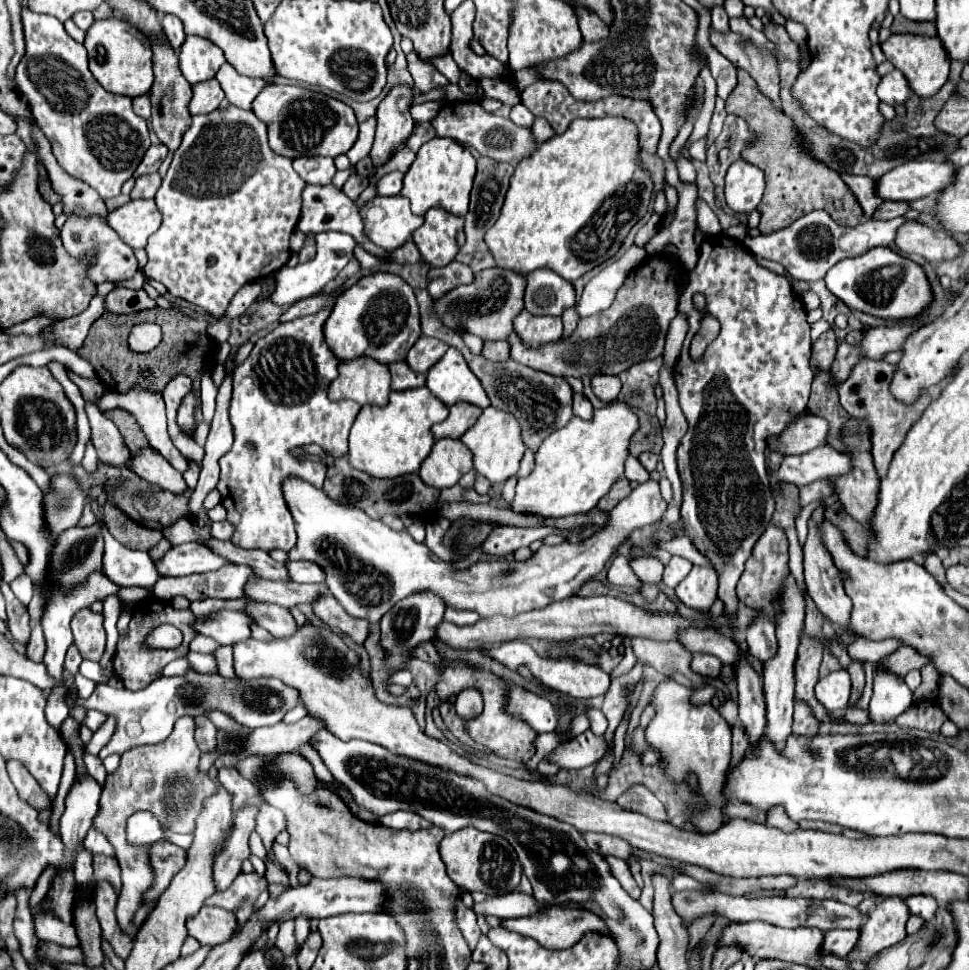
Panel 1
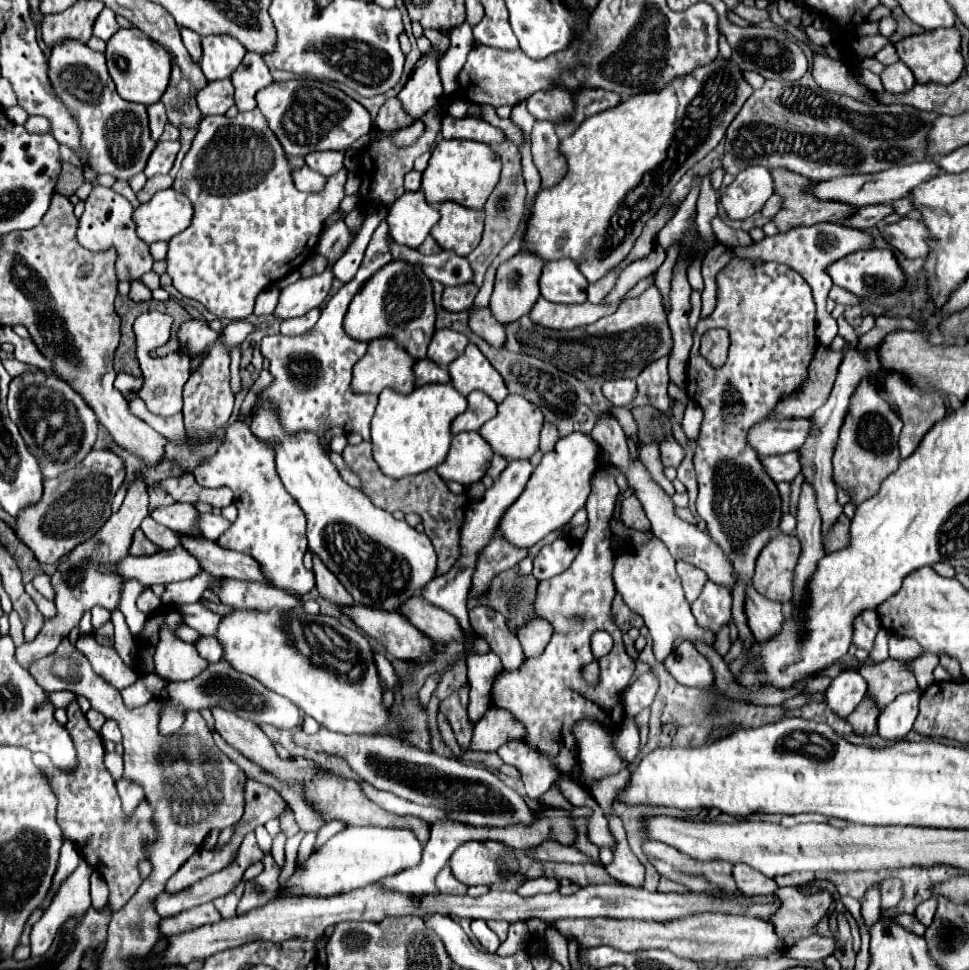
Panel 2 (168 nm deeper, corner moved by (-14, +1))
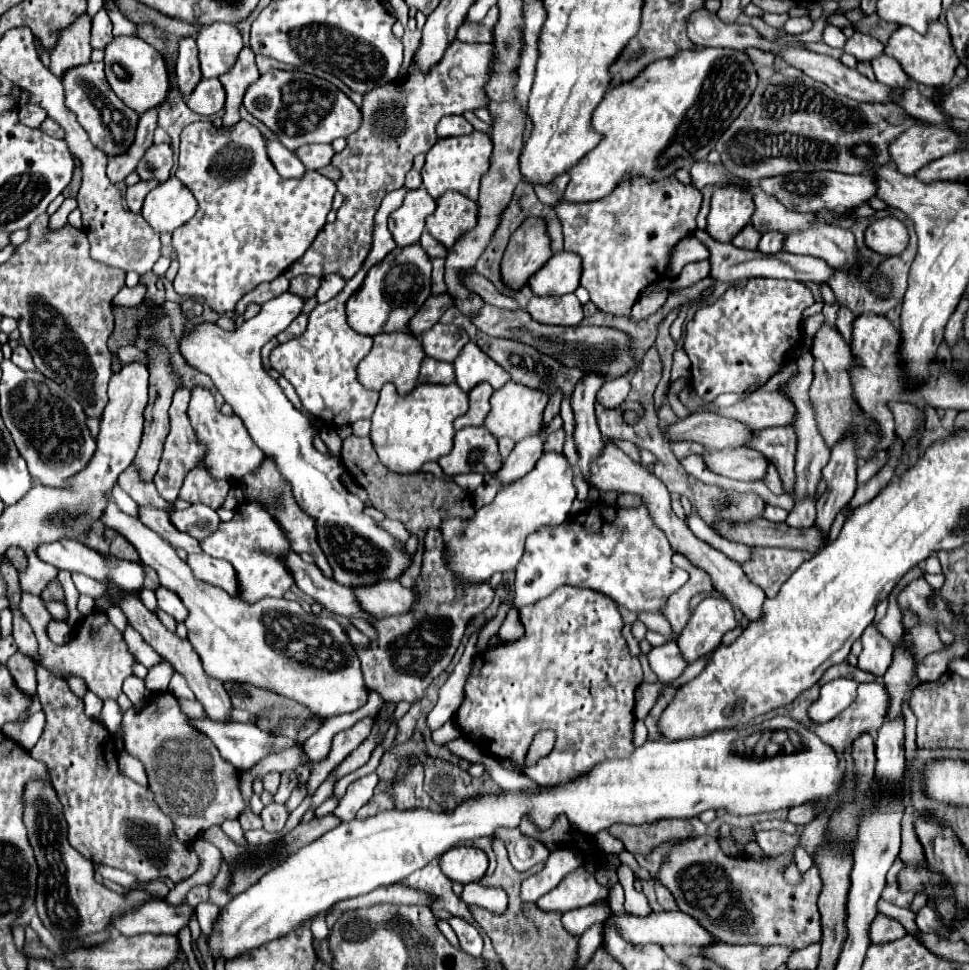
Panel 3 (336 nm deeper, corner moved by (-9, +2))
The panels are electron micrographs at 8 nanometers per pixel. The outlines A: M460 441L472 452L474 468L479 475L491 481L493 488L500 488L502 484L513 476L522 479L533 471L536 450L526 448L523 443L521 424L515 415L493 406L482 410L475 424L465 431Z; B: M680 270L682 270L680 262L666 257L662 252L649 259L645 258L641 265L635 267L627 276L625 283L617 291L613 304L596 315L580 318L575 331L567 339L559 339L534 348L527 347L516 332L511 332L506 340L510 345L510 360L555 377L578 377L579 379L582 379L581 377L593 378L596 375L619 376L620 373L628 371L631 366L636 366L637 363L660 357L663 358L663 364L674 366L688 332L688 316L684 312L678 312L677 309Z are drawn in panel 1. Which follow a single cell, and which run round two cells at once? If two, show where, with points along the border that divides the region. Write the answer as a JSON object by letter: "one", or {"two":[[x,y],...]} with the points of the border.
{"A":{"two":[[526,448],[519,461],[516,475]]},"B":{"two":[[678,312],[669,323],[661,357]]}}

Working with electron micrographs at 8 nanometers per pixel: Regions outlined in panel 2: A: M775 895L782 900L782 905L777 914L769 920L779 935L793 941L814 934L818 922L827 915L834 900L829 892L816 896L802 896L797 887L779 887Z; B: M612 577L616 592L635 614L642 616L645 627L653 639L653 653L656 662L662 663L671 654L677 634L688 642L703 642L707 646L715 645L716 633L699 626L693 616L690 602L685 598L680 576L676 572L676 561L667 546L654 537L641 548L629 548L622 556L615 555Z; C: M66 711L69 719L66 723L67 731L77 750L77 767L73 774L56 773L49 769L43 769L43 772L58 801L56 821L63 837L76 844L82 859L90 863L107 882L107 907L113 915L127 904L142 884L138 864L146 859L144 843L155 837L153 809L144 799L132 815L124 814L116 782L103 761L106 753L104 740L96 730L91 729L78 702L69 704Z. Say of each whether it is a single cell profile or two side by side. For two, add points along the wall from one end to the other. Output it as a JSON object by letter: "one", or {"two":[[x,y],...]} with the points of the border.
{"A":"one","B":"one","C":"one"}

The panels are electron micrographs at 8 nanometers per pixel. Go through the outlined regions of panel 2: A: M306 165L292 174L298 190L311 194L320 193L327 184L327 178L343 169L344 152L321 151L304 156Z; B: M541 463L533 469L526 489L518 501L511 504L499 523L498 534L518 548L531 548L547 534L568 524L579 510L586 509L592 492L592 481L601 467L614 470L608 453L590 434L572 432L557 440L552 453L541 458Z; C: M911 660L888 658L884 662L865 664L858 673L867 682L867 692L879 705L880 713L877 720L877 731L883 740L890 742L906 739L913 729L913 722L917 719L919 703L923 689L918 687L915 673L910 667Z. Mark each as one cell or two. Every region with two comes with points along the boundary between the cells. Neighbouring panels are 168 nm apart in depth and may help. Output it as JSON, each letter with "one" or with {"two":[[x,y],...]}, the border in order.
{"A":{"two":[[306,165],[318,171],[326,178]]},"B":"one","C":{"two":[[917,687],[899,693],[880,709]]}}

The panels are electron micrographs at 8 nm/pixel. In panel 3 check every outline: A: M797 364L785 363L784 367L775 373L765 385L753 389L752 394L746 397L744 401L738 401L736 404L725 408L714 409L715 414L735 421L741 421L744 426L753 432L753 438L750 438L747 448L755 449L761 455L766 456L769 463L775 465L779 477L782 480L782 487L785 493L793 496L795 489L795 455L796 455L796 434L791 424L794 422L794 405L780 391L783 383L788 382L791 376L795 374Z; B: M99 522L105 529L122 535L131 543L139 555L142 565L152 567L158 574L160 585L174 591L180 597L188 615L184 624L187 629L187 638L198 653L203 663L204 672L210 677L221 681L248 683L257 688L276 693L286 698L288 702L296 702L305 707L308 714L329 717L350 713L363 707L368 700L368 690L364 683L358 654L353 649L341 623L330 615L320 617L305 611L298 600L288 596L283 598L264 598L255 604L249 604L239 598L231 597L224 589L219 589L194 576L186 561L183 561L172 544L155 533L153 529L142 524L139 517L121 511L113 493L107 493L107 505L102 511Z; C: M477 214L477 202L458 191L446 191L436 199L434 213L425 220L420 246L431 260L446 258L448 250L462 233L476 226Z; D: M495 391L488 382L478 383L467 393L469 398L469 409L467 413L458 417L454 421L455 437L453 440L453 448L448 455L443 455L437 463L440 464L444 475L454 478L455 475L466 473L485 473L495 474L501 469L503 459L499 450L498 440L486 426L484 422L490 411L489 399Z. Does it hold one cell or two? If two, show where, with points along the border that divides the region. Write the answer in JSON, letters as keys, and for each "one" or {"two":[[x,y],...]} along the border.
{"A":{"two":[[790,425],[768,426],[753,432]]},"B":"one","C":{"two":[[424,230],[429,232],[448,249]]},"D":{"two":[[483,424],[469,425],[455,430]]}}

